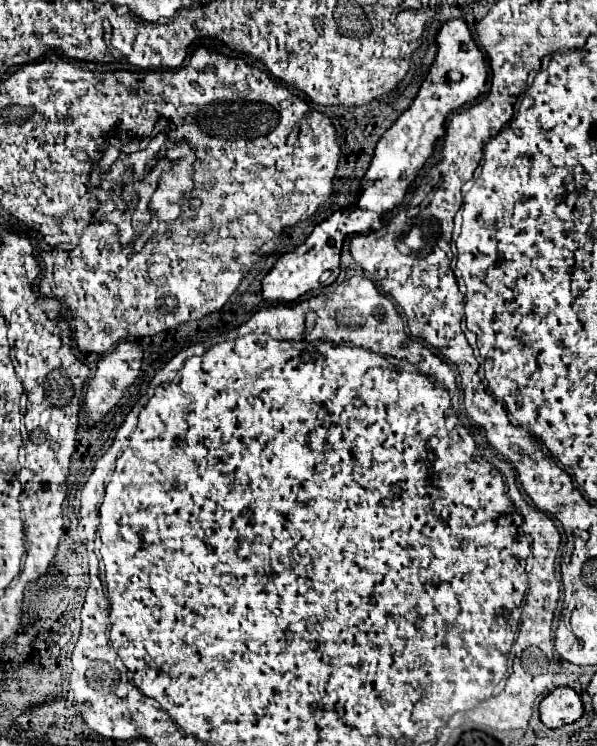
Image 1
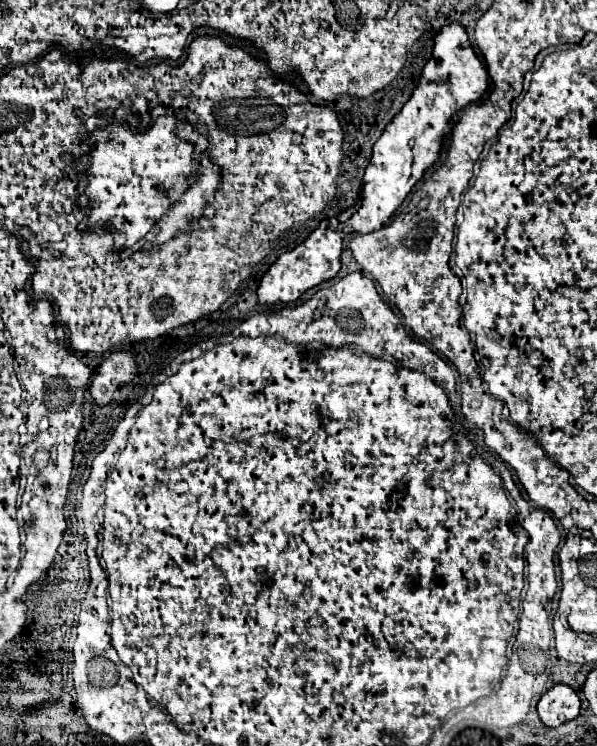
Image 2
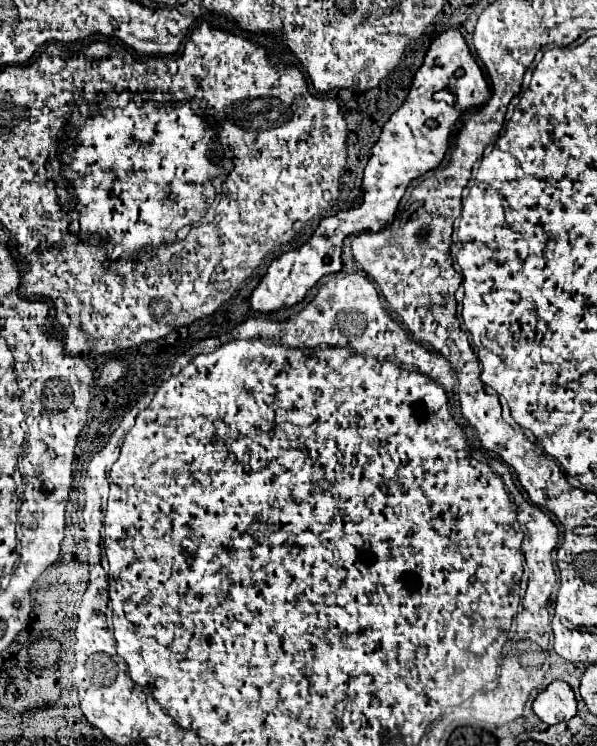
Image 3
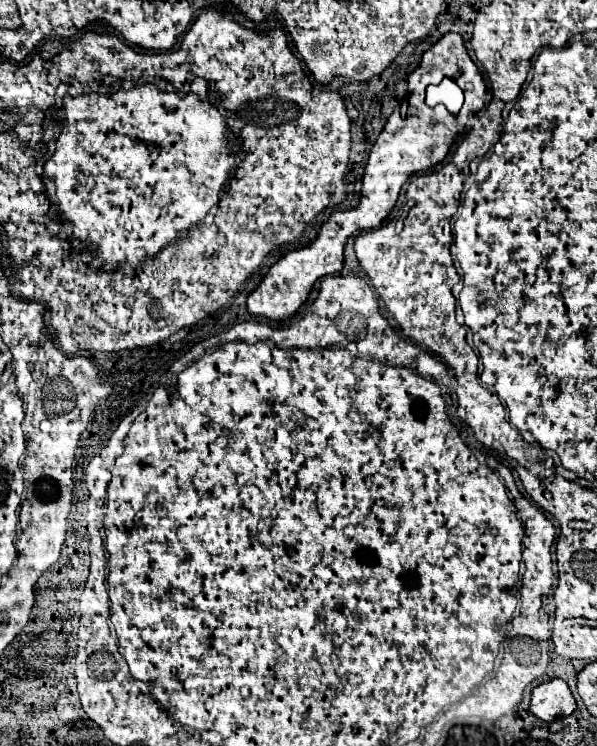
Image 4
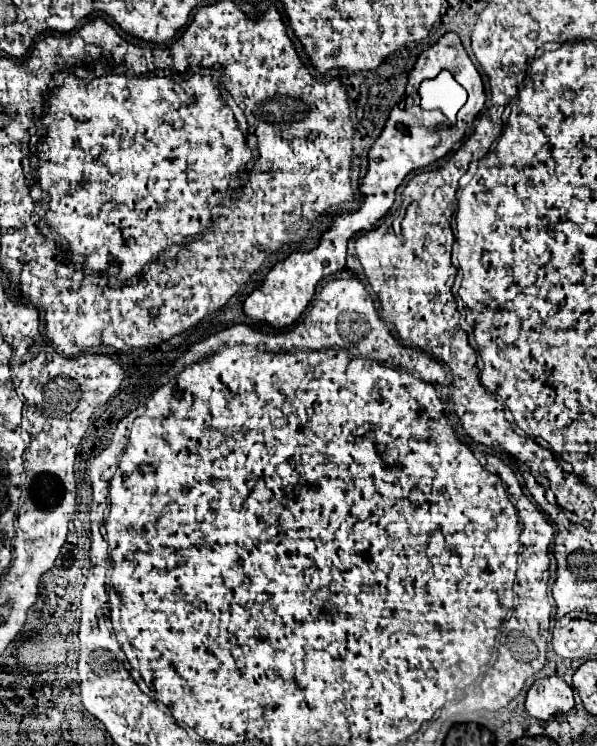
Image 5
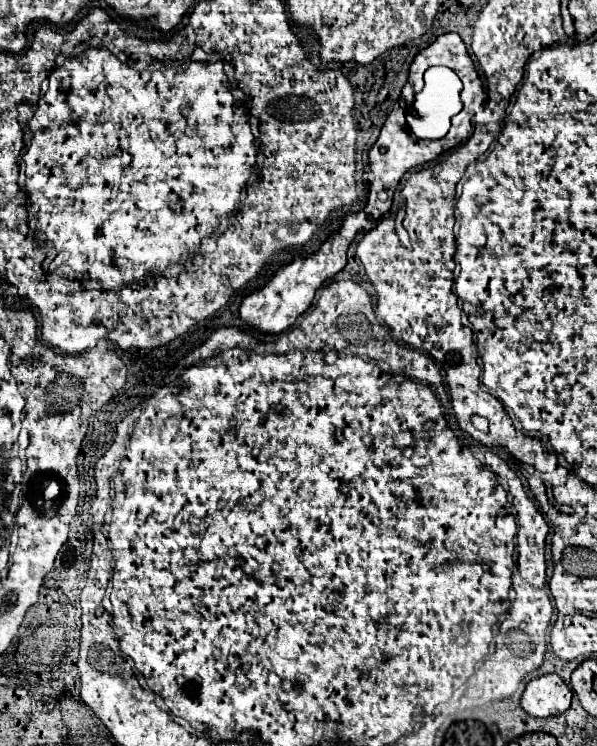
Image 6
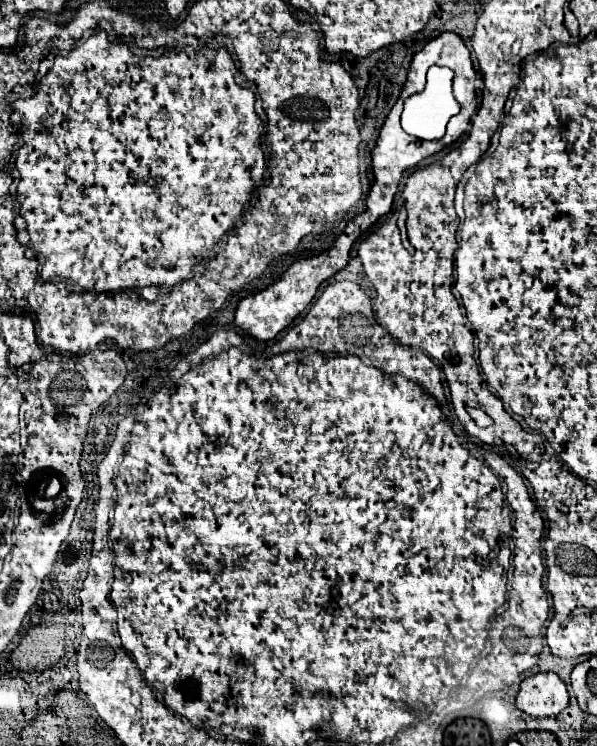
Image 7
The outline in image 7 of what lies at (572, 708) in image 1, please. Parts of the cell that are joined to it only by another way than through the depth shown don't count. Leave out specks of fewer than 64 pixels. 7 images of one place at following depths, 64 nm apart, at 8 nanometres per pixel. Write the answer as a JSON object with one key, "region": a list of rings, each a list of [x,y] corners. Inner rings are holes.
{"region":[[[540,672],[522,680],[516,708],[536,718],[556,716],[568,706],[568,698],[566,684],[554,672]]]}

